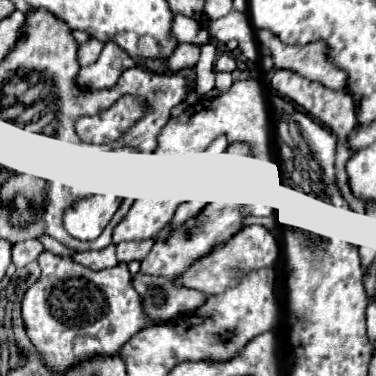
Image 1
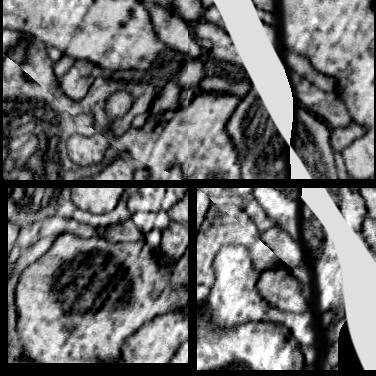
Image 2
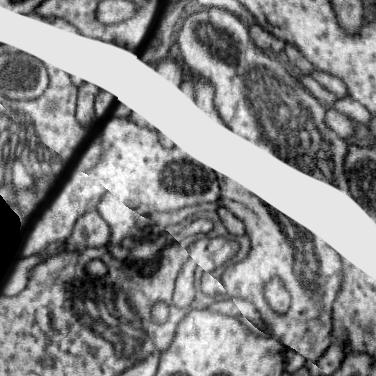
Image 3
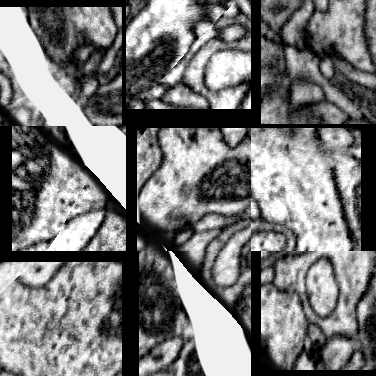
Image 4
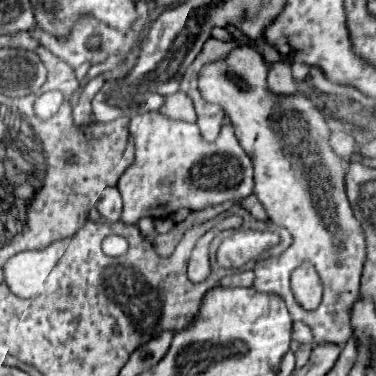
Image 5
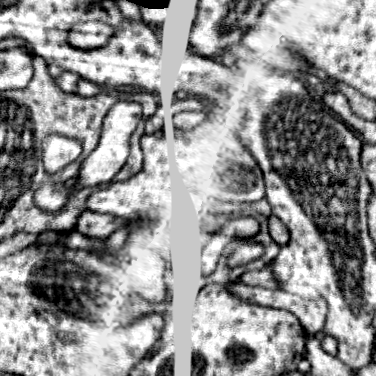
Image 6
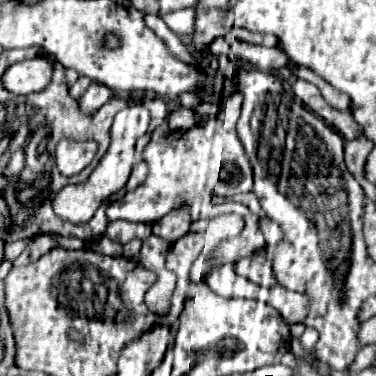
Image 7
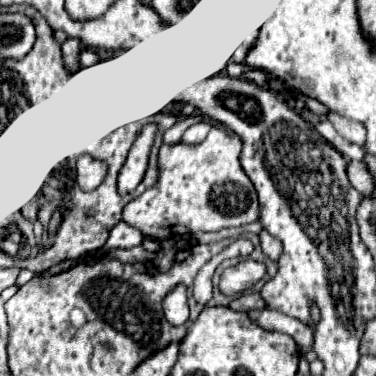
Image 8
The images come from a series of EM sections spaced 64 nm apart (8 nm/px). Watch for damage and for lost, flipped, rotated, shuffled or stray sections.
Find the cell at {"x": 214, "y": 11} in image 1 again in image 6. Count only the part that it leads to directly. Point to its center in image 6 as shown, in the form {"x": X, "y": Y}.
{"x": 156, "y": 15}

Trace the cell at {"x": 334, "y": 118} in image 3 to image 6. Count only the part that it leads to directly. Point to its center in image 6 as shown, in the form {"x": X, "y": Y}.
{"x": 375, "y": 157}

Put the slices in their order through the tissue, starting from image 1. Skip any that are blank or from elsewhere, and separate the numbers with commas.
1, 2, 7, 6, 8, 3, 5, 4

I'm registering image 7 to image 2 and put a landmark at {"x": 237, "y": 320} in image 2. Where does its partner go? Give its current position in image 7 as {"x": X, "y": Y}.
{"x": 225, "y": 297}

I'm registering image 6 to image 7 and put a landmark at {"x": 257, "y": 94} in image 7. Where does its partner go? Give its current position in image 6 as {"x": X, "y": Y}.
{"x": 273, "y": 99}

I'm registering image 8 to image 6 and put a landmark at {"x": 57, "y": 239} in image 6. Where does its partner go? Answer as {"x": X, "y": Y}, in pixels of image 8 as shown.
{"x": 100, "y": 254}

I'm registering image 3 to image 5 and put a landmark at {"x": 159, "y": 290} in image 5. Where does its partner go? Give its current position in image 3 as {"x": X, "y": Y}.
{"x": 144, "y": 317}

